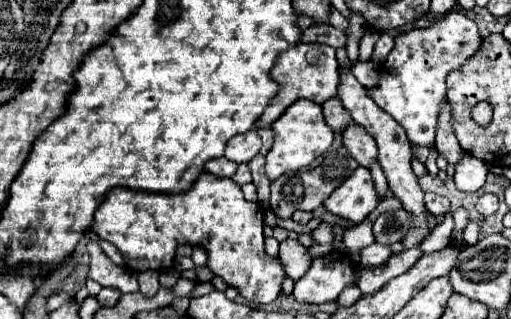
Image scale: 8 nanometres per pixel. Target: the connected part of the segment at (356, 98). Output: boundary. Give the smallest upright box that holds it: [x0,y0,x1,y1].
[339,71,429,249]

